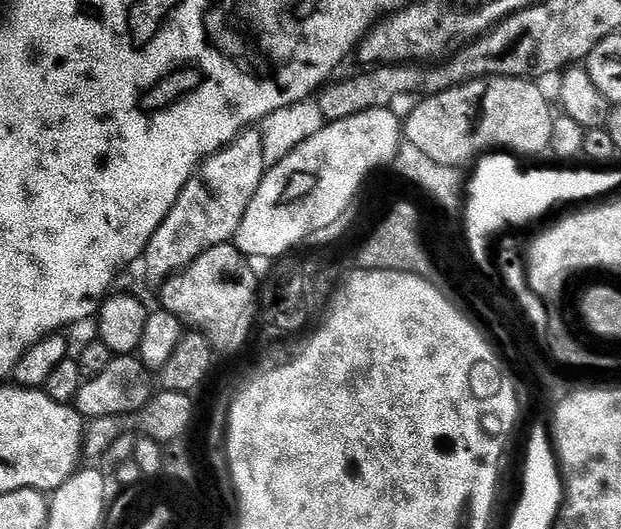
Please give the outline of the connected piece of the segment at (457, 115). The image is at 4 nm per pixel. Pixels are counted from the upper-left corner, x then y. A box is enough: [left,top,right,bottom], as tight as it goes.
[401,82,487,167]

